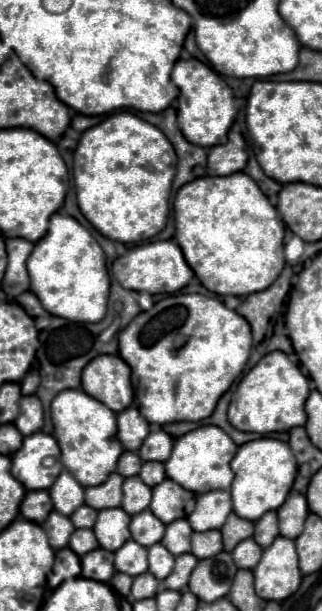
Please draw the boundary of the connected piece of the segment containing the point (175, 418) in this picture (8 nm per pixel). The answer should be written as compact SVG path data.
M180 293L180 295L168 295L164 299L160 299L150 311L142 311L124 331L120 331L120 357L130 365L132 369L132 387L134 387L134 405L136 409L140 409L140 413L144 413L148 423L156 423L156 425L166 425L166 423L178 423L178 421L202 421L206 417L212 415L218 399L230 389L230 385L242 375L246 361L250 357L250 349L252 349L252 333L250 333L250 325L248 321L238 315L236 311L228 309L220 299L216 297L206 297L206 295L198 295L198 293Z

